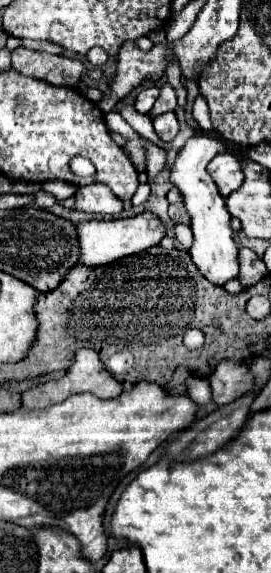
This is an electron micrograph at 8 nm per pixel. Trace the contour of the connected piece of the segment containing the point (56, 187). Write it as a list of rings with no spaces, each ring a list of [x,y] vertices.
[[[57,180],[57,182],[45,182],[45,184],[43,184],[43,190],[45,190],[45,192],[51,192],[53,196],[57,196],[57,200],[71,198],[71,196],[75,196],[75,192],[77,192],[77,188],[73,188],[73,184],[65,184],[65,182],[61,182],[61,180]]]

